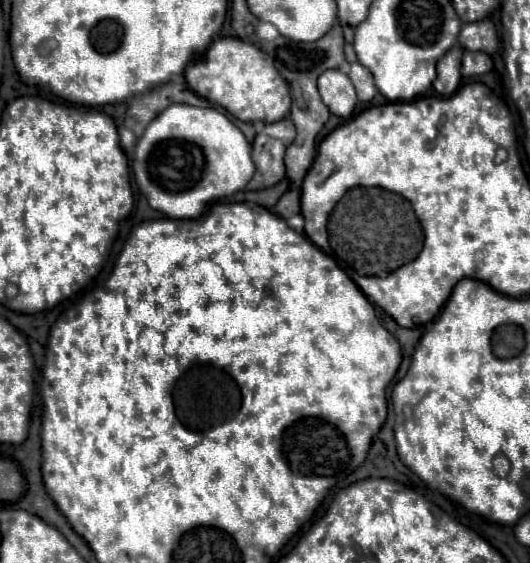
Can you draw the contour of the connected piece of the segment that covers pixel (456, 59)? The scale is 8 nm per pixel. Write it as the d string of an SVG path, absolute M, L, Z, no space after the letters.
M452 47L437 62L437 78L433 83L433 88L439 95L449 97L460 88L462 79L460 63L462 63L462 49L460 47Z

